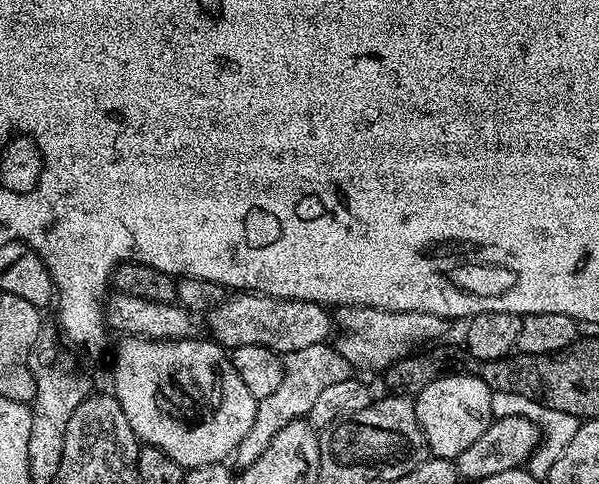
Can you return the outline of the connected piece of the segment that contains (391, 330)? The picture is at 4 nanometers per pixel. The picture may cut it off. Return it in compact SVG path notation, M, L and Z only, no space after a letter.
M343 307L336 315L342 335L336 341L338 352L350 362L351 368L385 372L395 361L405 358L420 341L440 338L449 322L435 314L419 311L376 310L371 307Z

